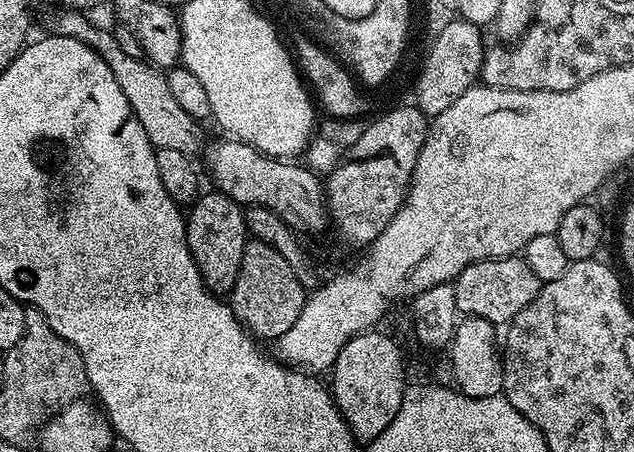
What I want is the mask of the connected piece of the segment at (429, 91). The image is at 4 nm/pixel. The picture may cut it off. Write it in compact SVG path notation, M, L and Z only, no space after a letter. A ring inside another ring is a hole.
M462 20L451 21L442 29L440 36L422 59L421 63L425 66L426 74L423 74L422 80L413 82L414 88L417 89L413 98L414 105L418 106L424 114L434 116L445 112L445 108L449 108L449 104L453 104L453 100L461 96L461 92L465 92L480 81L479 73L485 53L483 33L480 27Z

